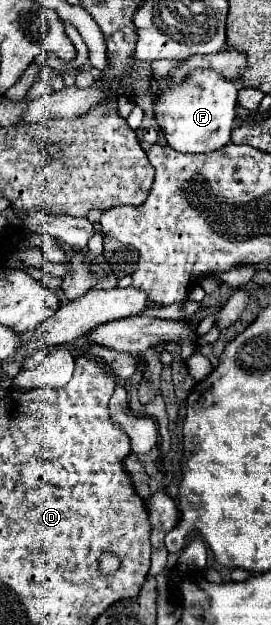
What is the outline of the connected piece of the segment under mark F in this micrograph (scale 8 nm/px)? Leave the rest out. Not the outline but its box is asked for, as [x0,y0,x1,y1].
[154,69,238,153]

